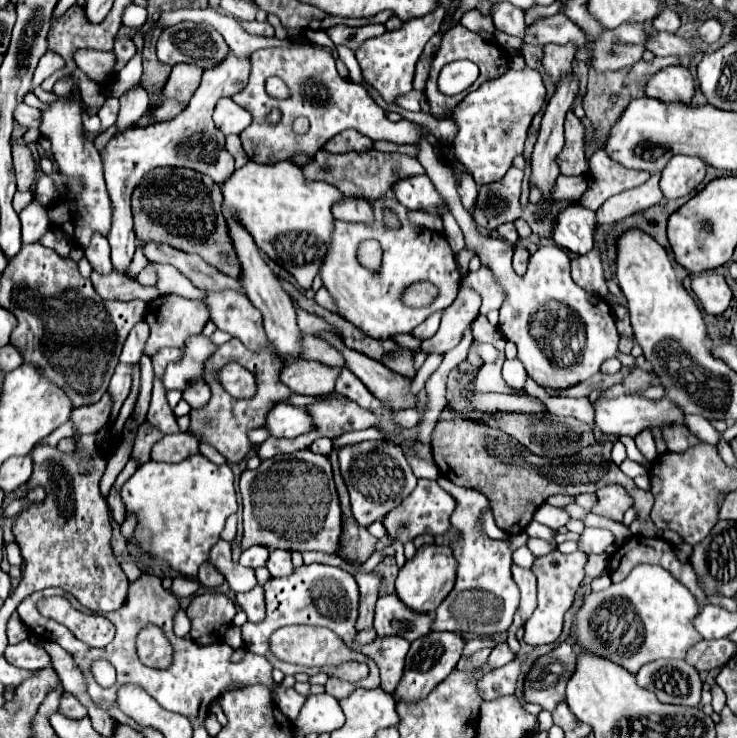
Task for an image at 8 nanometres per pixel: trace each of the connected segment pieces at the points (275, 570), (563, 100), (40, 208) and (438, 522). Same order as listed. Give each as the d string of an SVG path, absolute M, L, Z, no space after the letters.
M270 551L270 559L266 563L268 571L272 577L284 577L292 573L292 561L290 561L290 553L288 551Z
M566 79L564 83L560 83L560 87L556 87L556 93L552 95L544 119L542 119L542 127L540 127L540 135L538 141L534 145L532 151L532 185L540 187L544 193L550 193L556 177L560 175L558 171L558 163L556 157L560 153L560 149L564 147L564 117L566 111L570 109L572 101L578 95L578 83L576 79Z
M32 199L32 203L24 207L24 211L20 213L20 221L22 221L22 243L38 243L38 239L50 227L48 209L38 199Z
M418 479L416 489L412 491L412 495L408 495L408 499L404 499L404 503L400 503L398 507L394 507L386 517L384 517L384 525L390 537L396 537L398 541L406 543L412 541L416 535L422 533L430 533L430 535L442 535L450 529L450 513L454 511L456 501L436 483L430 479Z

